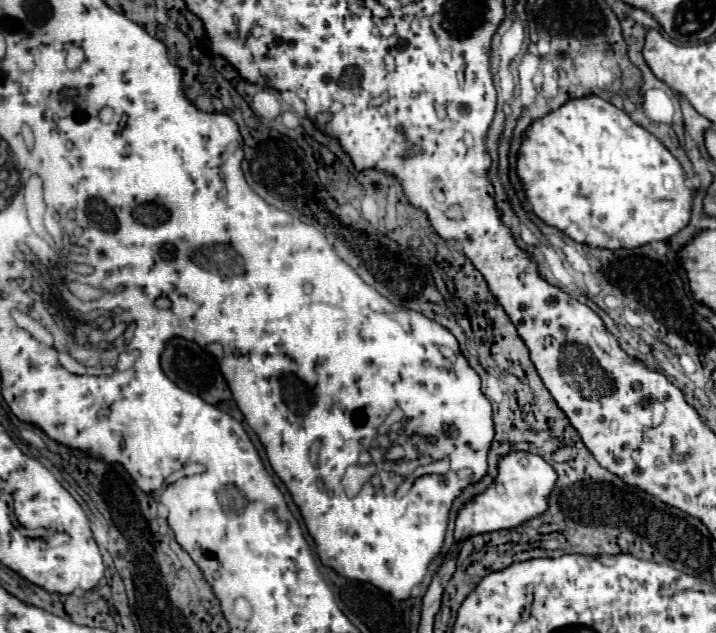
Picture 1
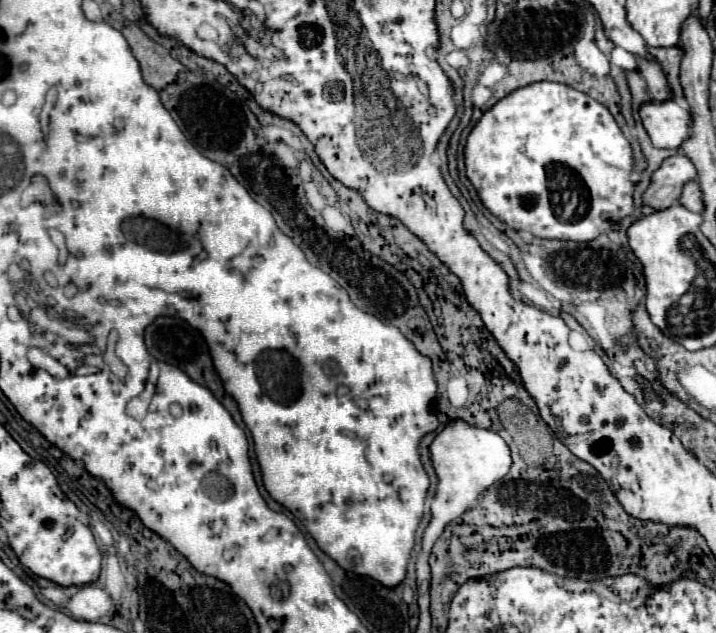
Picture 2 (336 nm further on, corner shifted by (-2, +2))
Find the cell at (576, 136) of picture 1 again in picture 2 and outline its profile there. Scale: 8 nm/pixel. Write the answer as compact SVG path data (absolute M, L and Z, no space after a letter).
M560 82L522 86L488 108L466 138L464 166L482 204L506 226L530 232L536 238L586 242L632 214L634 184L628 176L634 156L630 142L622 136L606 106Z

